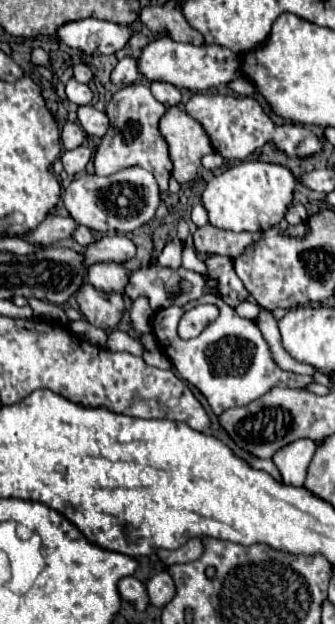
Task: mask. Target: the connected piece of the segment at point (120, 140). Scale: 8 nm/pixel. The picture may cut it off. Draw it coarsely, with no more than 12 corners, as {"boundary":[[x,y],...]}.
{"boundary":[[133,82],[107,104],[95,174],[141,166],[165,192],[173,164],[165,110]]}

